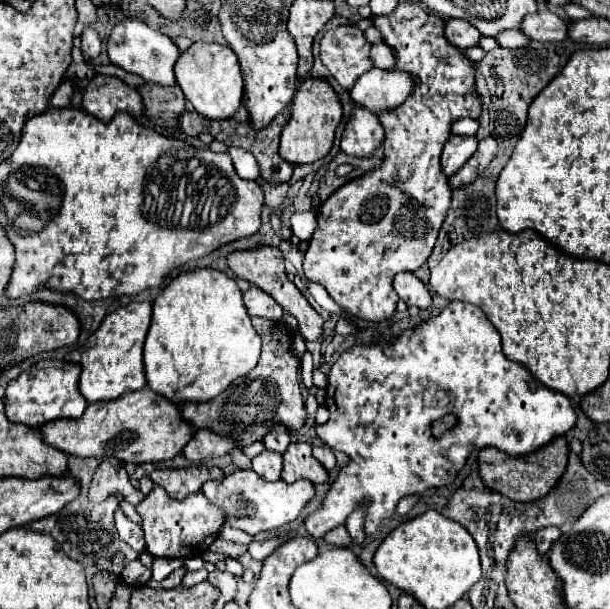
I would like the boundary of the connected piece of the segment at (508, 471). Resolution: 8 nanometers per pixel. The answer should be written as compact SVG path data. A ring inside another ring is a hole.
M559 437L549 445L541 447L539 451L525 457L511 457L497 449L487 447L487 449L481 449L479 453L479 475L487 489L503 493L511 501L537 501L545 497L561 479L567 467L567 455L569 455L569 447L565 437Z

